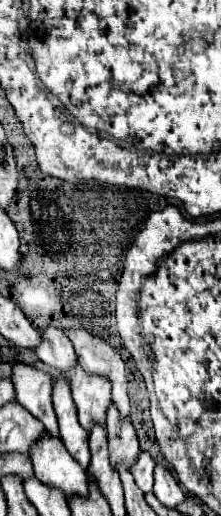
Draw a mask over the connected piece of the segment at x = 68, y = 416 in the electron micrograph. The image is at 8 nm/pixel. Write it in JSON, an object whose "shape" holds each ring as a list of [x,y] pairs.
{"shape":[[[60,379],[60,381],[54,383],[52,399],[54,399],[56,415],[58,415],[62,443],[66,445],[68,453],[82,465],[82,469],[88,469],[88,461],[90,461],[88,433],[78,423],[76,405],[74,405],[74,399],[70,395],[70,387],[66,385],[64,379]]]}

